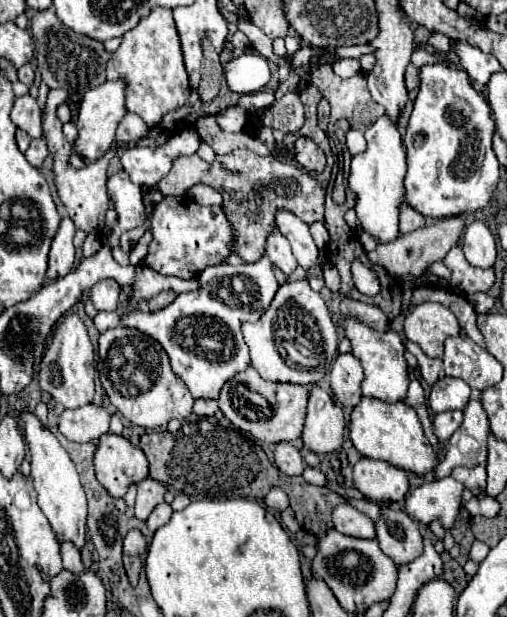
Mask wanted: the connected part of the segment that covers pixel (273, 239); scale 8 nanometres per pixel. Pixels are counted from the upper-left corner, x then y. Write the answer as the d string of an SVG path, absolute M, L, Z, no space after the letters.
M274 231L274 233L268 237L266 255L268 255L268 259L272 261L272 265L278 267L284 275L294 273L294 269L298 267L298 263L294 261L294 255L292 255L290 243L286 241L286 237L284 237L280 231Z

